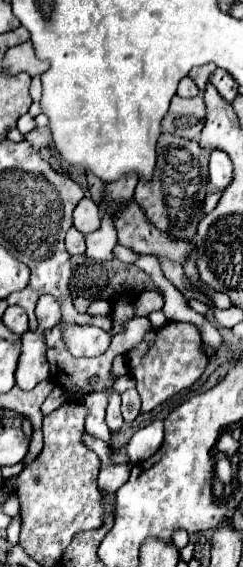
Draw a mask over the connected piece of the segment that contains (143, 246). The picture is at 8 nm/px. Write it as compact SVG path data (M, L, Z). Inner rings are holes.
M135 202L127 204L121 212L117 212L115 230L119 234L119 244L139 254L151 254L163 260L183 264L195 252L193 244L171 240L169 236L153 228Z

